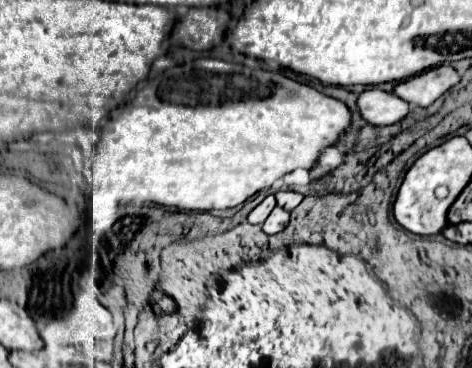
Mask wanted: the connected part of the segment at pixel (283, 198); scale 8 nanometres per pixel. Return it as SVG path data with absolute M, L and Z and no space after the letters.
M277 192L275 198L277 198L277 206L281 206L283 210L289 212L303 200L303 194L299 194L299 192Z

